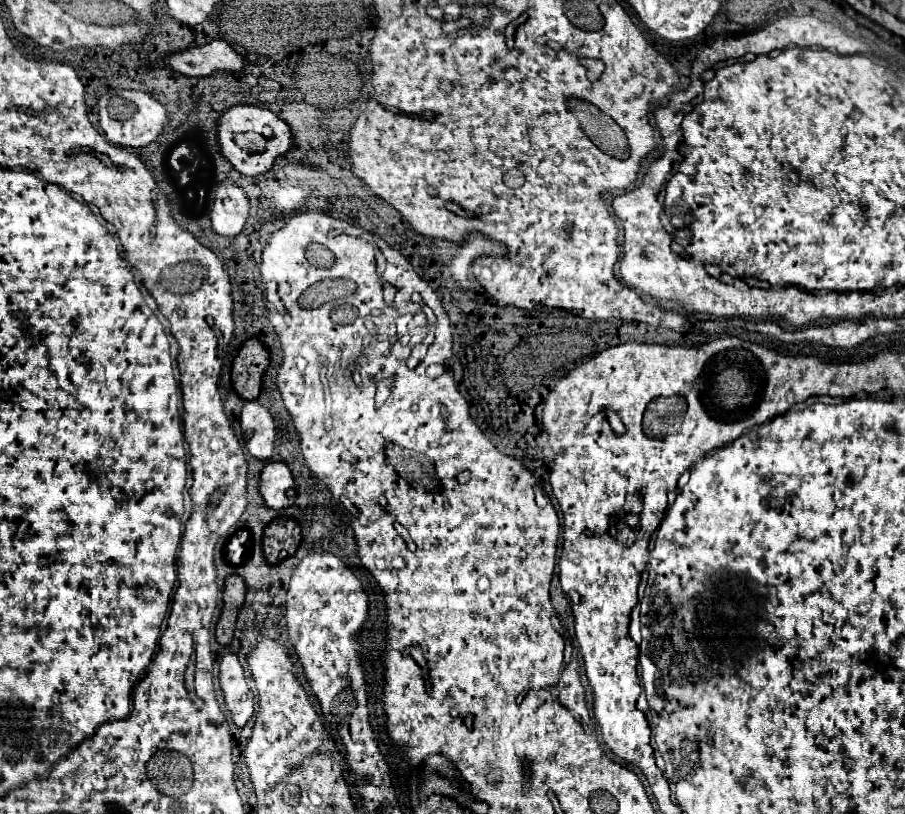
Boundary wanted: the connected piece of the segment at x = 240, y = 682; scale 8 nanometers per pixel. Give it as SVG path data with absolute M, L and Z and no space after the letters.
M227 653L221 657L219 665L219 683L225 697L225 707L231 713L231 719L237 727L245 727L245 723L253 715L253 693L243 677L243 667L237 655Z

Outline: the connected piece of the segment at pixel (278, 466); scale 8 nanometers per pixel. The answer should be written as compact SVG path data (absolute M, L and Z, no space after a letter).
M267 463L259 477L259 493L265 501L265 507L271 509L291 507L295 497L289 497L287 491L291 491L293 485L295 485L293 475L285 463Z

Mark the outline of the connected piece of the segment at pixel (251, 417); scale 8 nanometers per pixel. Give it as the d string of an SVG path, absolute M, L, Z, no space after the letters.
M247 401L241 411L239 423L249 453L259 461L269 461L277 433L271 413L257 401Z

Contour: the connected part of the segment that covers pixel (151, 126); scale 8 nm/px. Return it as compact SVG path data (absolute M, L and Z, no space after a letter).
M113 89L99 97L99 125L105 137L121 147L147 147L155 137L159 137L167 123L165 107L151 95L133 89Z

